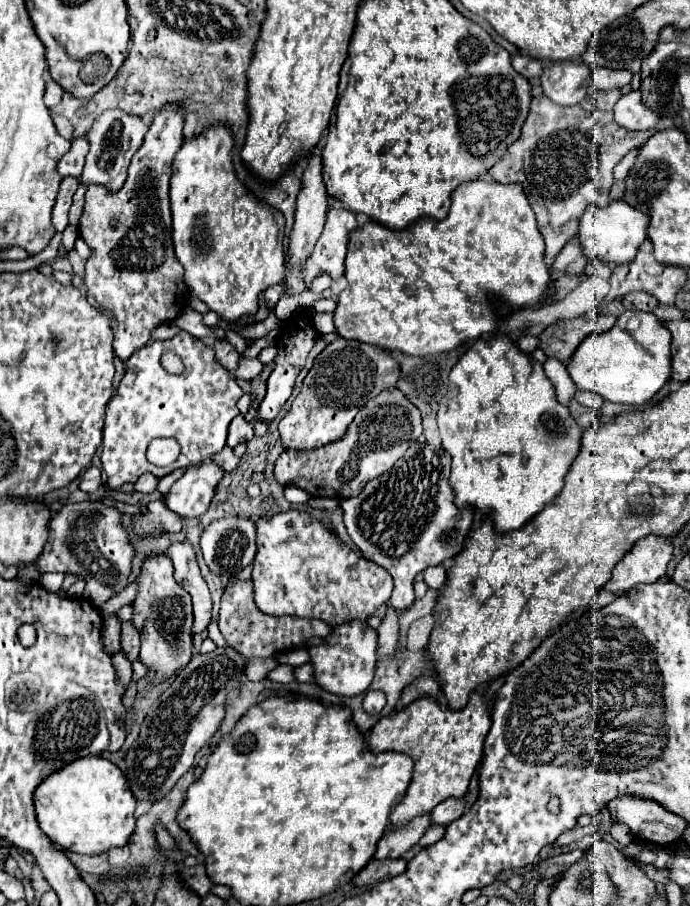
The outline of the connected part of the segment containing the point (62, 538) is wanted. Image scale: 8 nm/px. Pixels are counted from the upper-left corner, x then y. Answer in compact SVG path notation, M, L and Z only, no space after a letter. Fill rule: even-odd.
M103 499L67 503L49 523L51 533L37 567L43 573L61 571L81 575L87 581L87 591L83 597L93 605L103 605L127 587L133 567L135 547L121 517L123 513L113 505L109 507Z

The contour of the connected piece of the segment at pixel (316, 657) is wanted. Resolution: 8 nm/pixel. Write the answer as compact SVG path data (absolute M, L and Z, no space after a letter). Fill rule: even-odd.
M355 619L351 623L337 625L335 635L331 635L331 639L325 639L325 643L311 647L309 653L315 667L315 679L323 689L337 695L353 697L365 693L371 685L377 653L377 631L369 627L367 621Z

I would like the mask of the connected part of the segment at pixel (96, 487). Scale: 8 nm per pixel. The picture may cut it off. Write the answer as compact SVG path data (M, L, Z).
M93 465L89 467L83 477L81 477L81 483L79 483L79 489L81 491L87 491L87 493L99 493L105 485L101 483L101 471Z

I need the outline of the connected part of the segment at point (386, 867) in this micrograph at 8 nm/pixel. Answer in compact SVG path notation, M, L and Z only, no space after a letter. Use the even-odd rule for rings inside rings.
M403 857L399 859L373 859L371 863L367 863L367 867L363 871L359 871L359 875L353 879L355 885L375 885L383 879L389 879L389 877L395 877L395 875L401 875L403 871L407 869L407 861Z

